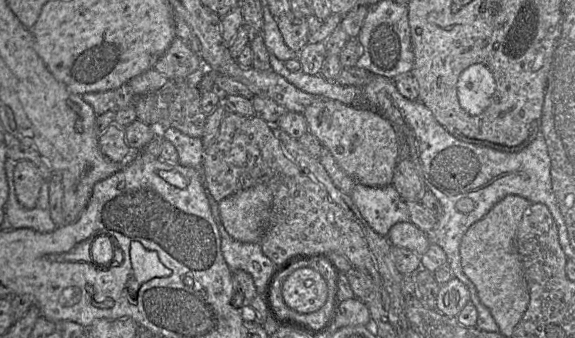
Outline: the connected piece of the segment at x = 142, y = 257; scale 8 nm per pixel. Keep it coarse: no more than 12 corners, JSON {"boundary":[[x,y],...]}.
{"boundary":[[131,243],[133,275],[127,288],[135,297],[143,283],[172,271],[156,251]]}

